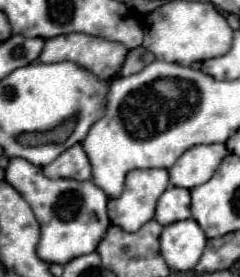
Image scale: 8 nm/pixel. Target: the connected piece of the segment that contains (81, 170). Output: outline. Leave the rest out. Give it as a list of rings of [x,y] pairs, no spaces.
[[[77,143],[77,145],[69,147],[67,151],[63,151],[53,163],[43,167],[43,173],[49,179],[71,177],[71,179],[87,181],[87,179],[91,179],[91,163],[89,163],[83,147]]]

